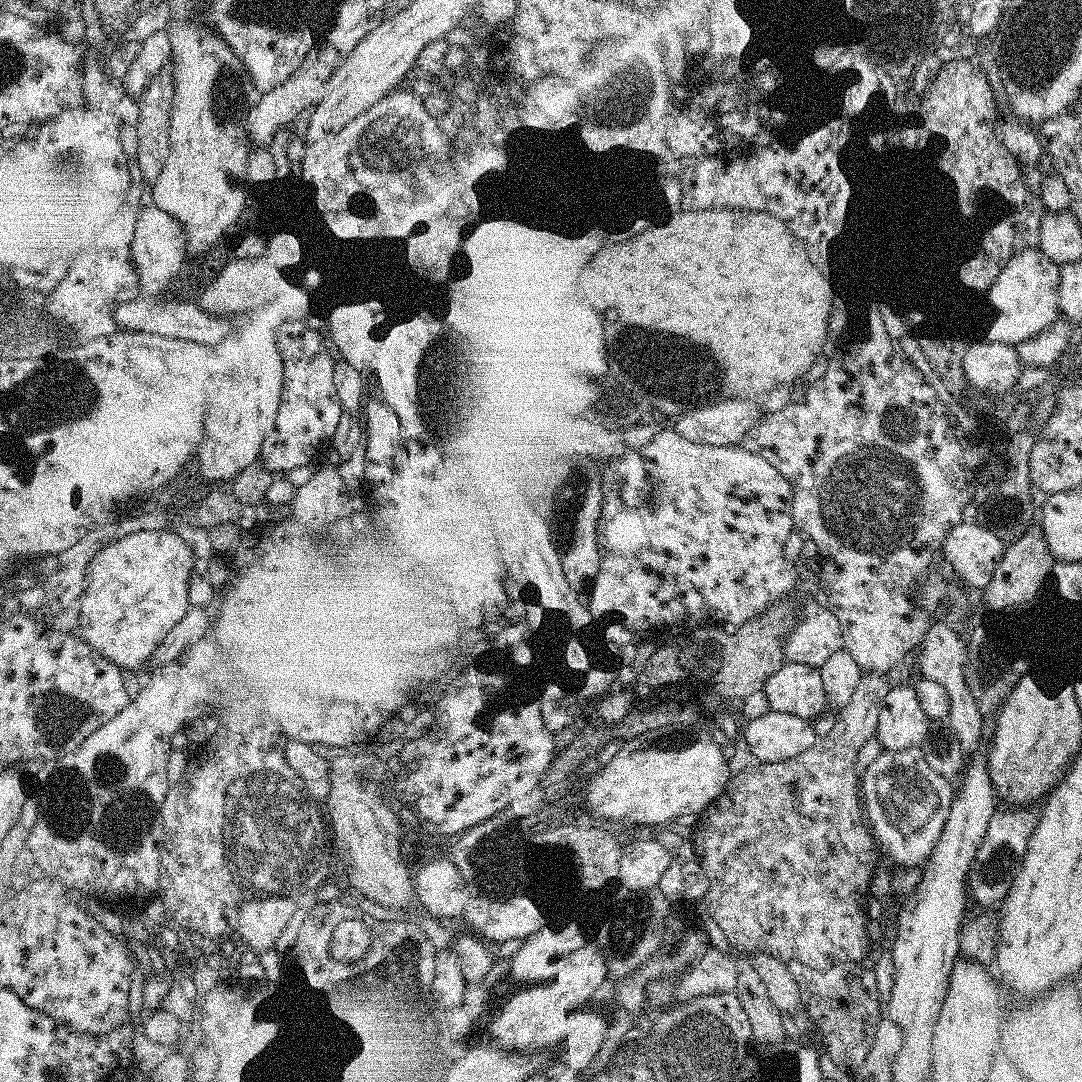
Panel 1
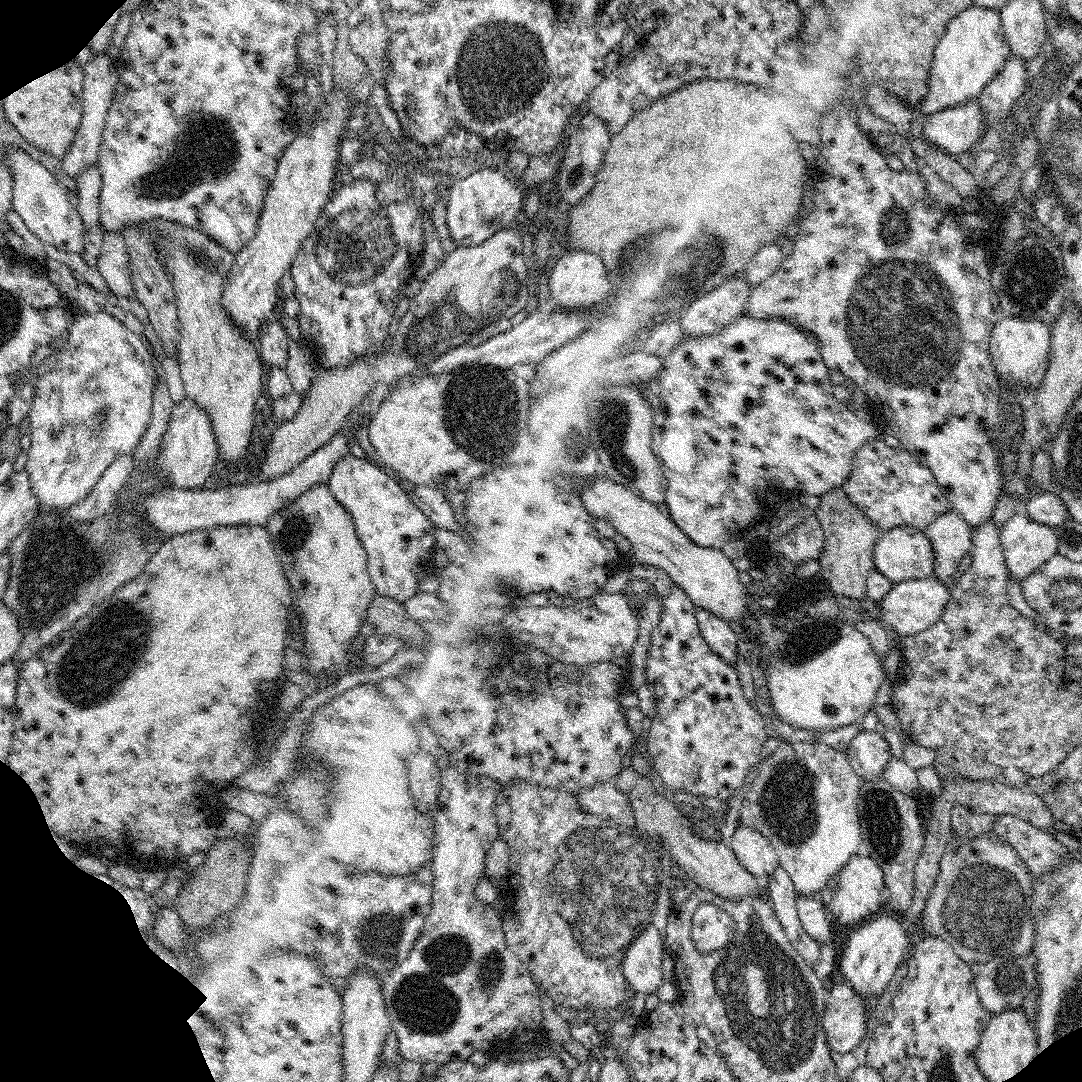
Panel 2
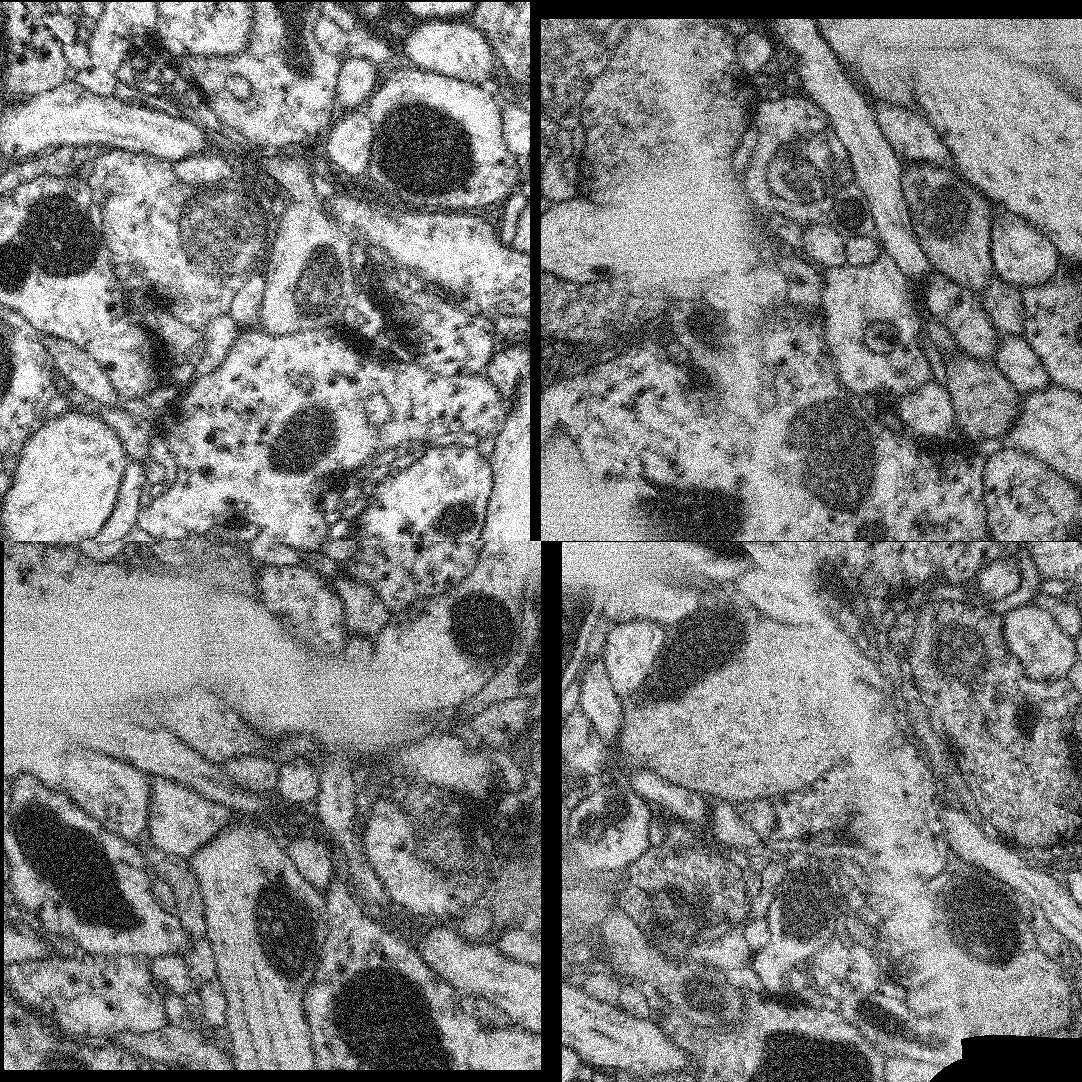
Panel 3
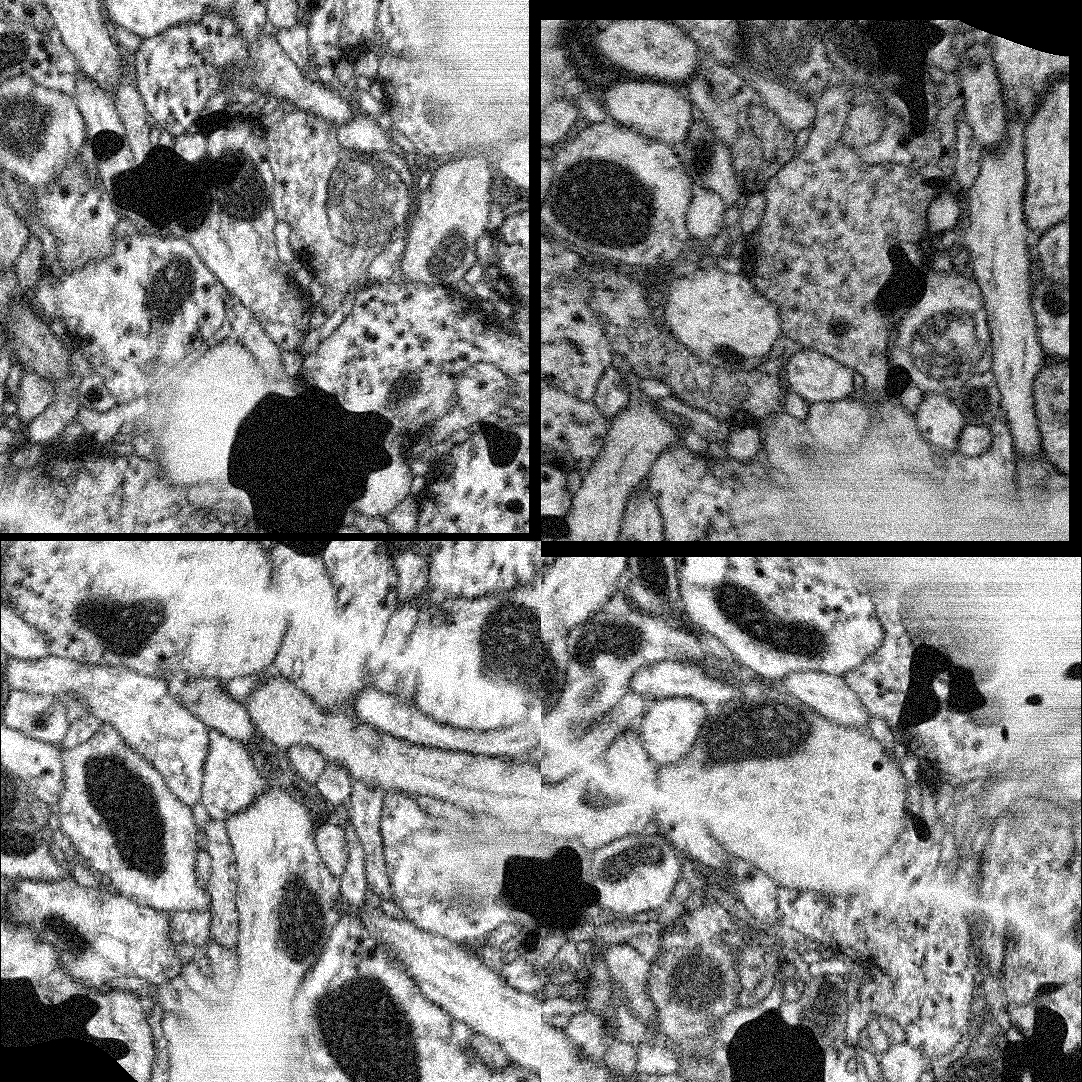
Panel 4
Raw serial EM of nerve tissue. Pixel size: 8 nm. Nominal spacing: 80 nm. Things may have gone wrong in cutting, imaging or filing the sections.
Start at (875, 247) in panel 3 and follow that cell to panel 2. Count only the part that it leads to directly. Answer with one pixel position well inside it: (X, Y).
(1048, 508)

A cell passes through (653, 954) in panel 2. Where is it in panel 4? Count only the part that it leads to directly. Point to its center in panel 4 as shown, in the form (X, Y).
(361, 135)

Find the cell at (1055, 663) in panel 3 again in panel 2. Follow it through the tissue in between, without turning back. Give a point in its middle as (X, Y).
(973, 50)

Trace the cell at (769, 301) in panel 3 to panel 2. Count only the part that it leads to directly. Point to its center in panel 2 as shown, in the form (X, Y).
(950, 535)

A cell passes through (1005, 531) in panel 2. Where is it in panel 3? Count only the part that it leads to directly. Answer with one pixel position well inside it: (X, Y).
(822, 243)

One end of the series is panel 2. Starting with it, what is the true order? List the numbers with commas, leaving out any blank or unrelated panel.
2, 1, 4, 3

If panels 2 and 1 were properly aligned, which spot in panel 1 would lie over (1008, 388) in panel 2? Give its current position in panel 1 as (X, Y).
(940, 580)

